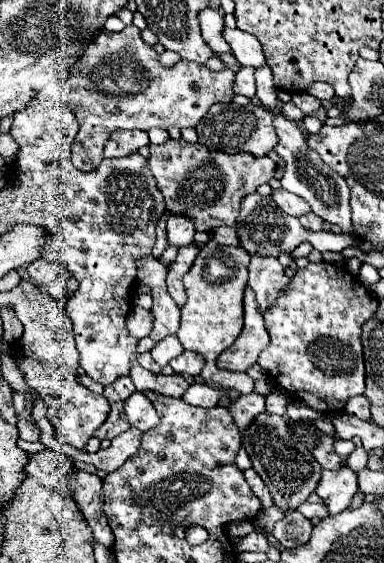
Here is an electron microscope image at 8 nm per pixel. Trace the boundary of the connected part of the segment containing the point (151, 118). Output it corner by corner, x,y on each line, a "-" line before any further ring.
127,26
121,32
107,32
103,30
95,42
91,42
85,54
75,62
71,70
71,78
67,80
67,98
69,104
77,110
77,124
79,132
73,142
73,166
89,172
97,168
103,160
103,146
107,138
121,128
127,130
149,130
149,128
195,128
199,120
207,114
209,106
215,102
231,102
233,100
233,78
235,72
225,68
221,72
213,72
207,66
177,62
173,68
163,68
159,64
159,54
141,40
141,30
135,26

